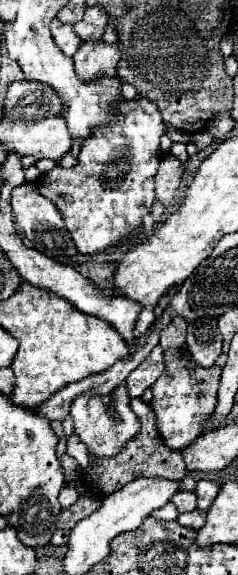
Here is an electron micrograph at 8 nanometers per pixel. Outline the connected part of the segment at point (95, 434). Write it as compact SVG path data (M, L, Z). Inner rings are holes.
M122 384L116 386L112 396L86 396L86 394L82 394L78 398L74 398L74 402L72 402L70 416L74 420L74 432L86 444L88 454L92 458L112 458L112 456L120 454L122 448L140 432L140 422L138 422L136 414L130 410L130 396L126 394L126 388ZM108 404L114 406L114 410L118 412L122 422L116 422L106 414Z

